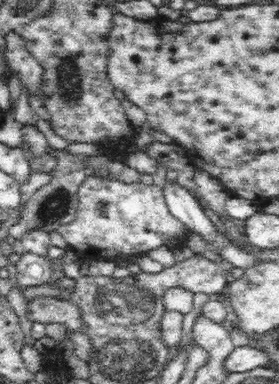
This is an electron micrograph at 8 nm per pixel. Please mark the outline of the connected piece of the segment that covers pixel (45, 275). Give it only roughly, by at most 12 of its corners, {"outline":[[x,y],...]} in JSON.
{"outline":[[24,250],[16,262],[18,286],[51,282],[48,257]]}

